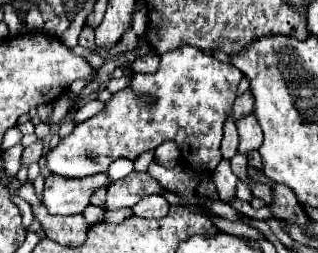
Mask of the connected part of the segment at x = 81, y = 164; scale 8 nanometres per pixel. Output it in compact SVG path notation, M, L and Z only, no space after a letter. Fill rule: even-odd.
M193 45L177 47L177 51L169 51L169 53L161 55L161 65L159 65L157 73L133 75L129 87L115 93L105 103L101 113L97 113L95 117L91 117L83 123L77 123L73 133L63 137L59 141L59 145L53 147L45 155L47 167L53 175L61 175L61 177L89 177L89 175L105 173L107 167L119 157L135 161L141 153L153 151L165 141L175 141L181 151L183 161L189 167L193 167L197 171L203 167L209 173L213 173L213 167L217 167L217 163L221 161L219 145L223 139L223 123L231 113L233 101L235 101L235 89L237 89L241 77L243 77L241 71L237 71L231 63L217 61L211 53L205 53ZM147 97L153 99L153 105L143 103L143 99L147 99Z

